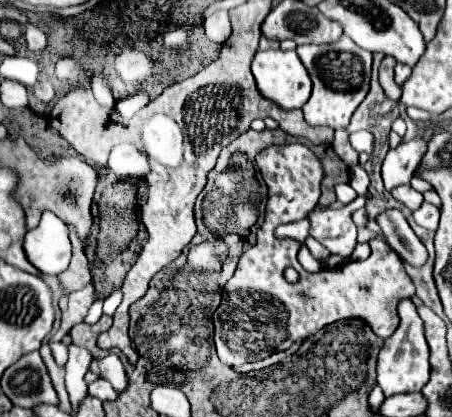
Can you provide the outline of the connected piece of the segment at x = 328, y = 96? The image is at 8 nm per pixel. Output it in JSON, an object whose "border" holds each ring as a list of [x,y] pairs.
{"border":[[[343,36],[339,42],[325,44],[325,46],[297,46],[297,54],[307,68],[313,92],[311,98],[303,104],[303,114],[307,124],[311,126],[329,126],[333,130],[347,128],[347,122],[359,102],[367,96],[369,90],[369,76],[371,76],[371,52],[355,46],[351,38]]]}

